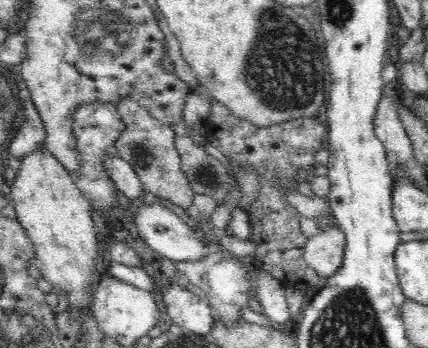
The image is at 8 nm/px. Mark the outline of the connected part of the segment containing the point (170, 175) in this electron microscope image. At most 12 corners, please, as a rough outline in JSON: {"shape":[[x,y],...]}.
{"shape":[[132,97],[116,101],[114,153],[144,191],[192,213],[176,133]]}

